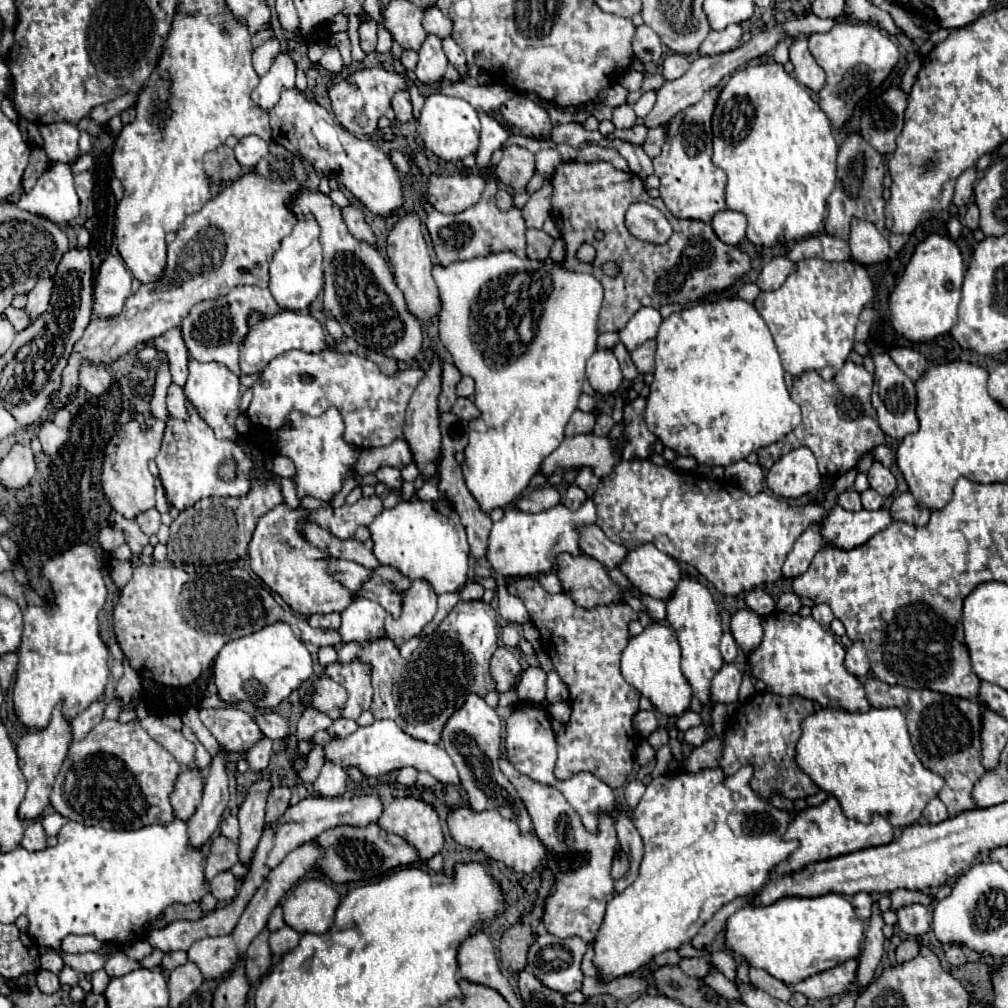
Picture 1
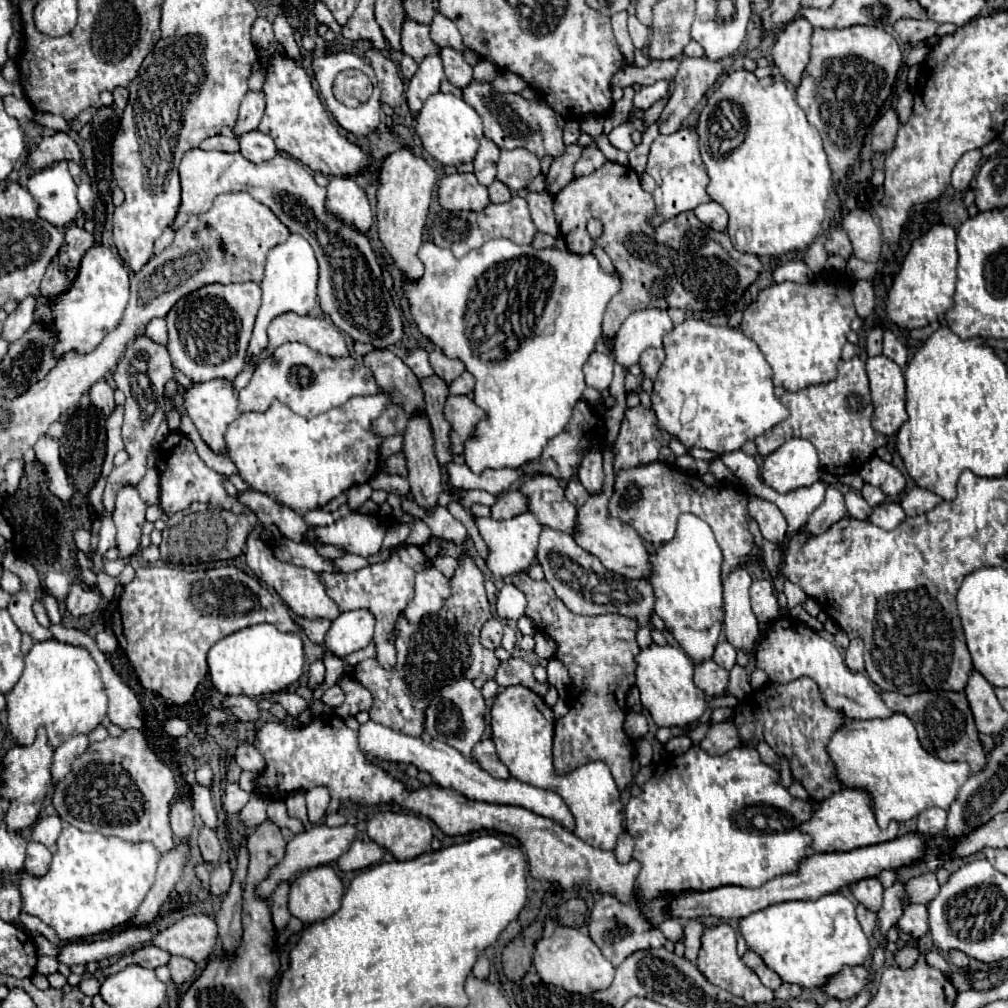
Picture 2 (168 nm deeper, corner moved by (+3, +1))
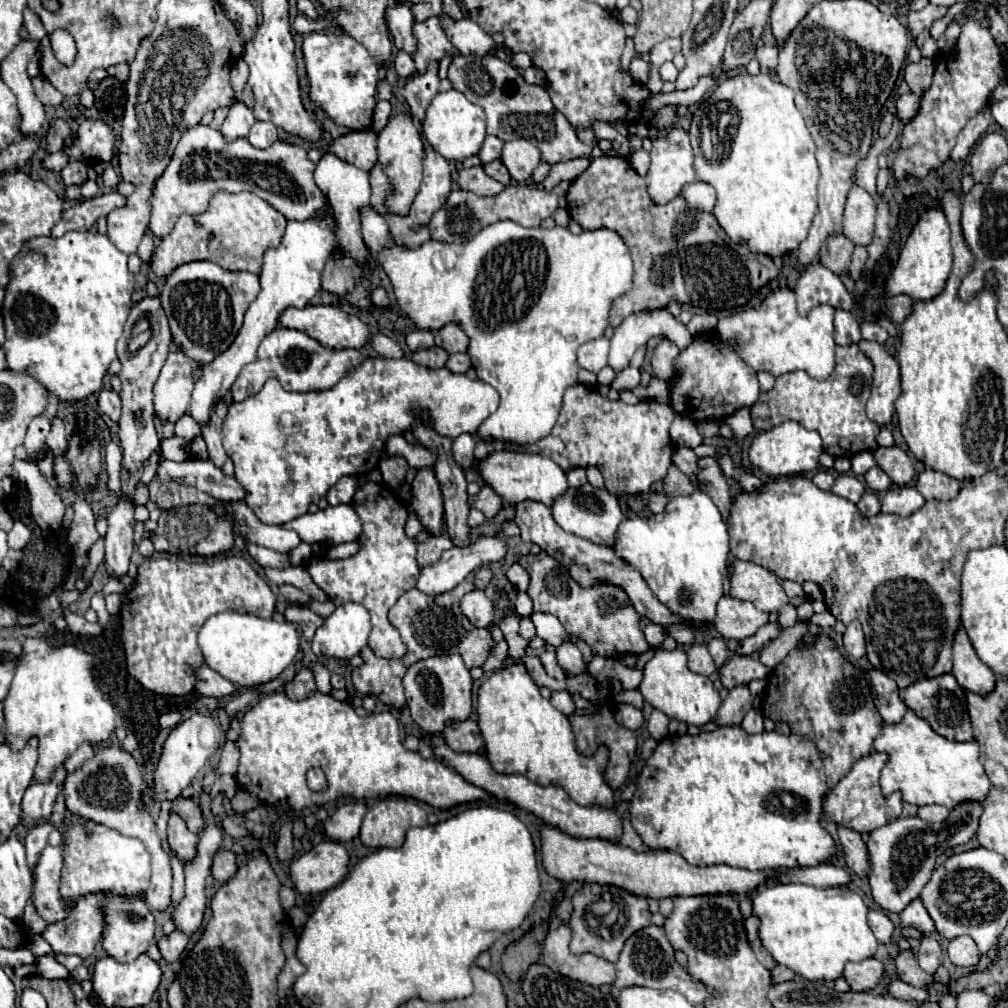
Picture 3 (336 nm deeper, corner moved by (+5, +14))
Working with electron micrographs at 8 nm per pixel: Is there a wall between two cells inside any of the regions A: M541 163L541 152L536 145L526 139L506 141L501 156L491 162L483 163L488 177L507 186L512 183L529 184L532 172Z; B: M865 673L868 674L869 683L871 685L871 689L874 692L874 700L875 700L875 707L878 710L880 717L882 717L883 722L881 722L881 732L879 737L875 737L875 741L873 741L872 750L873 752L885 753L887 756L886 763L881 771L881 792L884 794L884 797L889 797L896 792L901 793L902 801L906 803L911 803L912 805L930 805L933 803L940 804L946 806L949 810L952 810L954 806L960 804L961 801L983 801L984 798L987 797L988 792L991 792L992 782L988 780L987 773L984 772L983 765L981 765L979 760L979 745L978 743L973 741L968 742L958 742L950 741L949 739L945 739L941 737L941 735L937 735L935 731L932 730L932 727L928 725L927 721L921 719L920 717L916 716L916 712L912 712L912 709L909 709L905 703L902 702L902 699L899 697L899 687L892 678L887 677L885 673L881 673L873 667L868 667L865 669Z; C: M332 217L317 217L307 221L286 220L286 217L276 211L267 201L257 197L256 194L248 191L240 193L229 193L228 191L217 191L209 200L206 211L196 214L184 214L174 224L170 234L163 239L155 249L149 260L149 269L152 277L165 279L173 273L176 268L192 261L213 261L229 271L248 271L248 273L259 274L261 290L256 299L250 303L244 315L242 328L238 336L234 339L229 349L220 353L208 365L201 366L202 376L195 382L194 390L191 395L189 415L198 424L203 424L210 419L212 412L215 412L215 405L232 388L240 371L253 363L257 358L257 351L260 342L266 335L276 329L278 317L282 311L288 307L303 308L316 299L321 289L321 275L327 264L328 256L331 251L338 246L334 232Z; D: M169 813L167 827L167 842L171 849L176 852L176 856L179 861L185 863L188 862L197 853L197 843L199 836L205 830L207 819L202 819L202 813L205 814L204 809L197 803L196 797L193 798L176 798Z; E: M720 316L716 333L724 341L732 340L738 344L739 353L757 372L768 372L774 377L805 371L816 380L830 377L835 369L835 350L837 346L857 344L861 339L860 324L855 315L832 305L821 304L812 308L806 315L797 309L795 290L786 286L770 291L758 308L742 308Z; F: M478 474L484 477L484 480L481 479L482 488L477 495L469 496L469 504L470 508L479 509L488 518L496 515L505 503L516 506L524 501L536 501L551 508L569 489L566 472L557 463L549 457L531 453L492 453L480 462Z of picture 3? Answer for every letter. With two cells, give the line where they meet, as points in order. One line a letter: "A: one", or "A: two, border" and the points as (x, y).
A: two, border (499, 157), (499, 160), (509, 172), (512, 182)
B: two, border (909, 709), (897, 722), (883, 722)
C: two, border (287, 220), (279, 243), (274, 247), (268, 248), (263, 253), (259, 273)
D: two, border (172, 810), (185, 821), (189, 830), (199, 835)
E: two, border (836, 309), (833, 314), (834, 341), (836, 346)
F: two, border (482, 483), (488, 484), (503, 499), (504, 503)

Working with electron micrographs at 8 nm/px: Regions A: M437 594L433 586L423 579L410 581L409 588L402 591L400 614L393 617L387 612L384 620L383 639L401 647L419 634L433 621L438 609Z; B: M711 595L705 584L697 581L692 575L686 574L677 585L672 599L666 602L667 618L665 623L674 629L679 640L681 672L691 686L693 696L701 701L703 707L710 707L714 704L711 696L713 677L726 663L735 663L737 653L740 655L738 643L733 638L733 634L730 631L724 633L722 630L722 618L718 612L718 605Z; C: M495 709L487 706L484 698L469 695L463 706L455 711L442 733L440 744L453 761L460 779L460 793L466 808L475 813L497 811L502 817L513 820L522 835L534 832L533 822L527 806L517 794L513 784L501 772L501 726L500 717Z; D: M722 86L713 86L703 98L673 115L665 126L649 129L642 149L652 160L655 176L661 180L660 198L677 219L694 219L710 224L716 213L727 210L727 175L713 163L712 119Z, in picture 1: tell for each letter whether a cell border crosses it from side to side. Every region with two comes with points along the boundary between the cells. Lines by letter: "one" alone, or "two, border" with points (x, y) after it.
A: one
B: two, border (723, 632), (719, 640), (719, 651), (725, 663)
C: one
D: two, border (664, 126), (664, 143), (661, 146), (660, 152), (651, 159)

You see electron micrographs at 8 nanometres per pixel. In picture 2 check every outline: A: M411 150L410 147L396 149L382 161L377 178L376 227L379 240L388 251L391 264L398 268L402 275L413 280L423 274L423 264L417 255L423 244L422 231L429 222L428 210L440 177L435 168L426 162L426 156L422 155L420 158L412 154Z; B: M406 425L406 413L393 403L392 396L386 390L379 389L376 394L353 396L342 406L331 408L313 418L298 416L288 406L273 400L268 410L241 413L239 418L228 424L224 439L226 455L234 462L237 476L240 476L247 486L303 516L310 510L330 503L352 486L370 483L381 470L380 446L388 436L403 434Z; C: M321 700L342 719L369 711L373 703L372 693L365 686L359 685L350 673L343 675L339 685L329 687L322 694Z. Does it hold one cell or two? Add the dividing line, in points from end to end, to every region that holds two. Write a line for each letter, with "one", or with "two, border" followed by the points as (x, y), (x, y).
A: one
B: two, border (392, 403), (372, 423), (372, 429), (384, 438)
C: two, border (339, 684), (344, 693), (344, 699), (340, 705), (333, 709)

